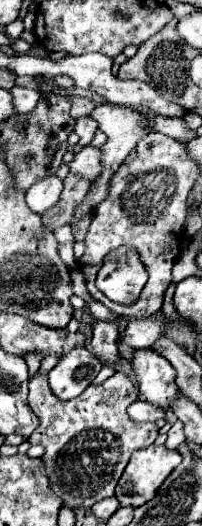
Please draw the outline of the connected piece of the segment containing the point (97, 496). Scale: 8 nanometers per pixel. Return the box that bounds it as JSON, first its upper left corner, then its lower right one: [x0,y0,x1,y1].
[29,372,159,508]

